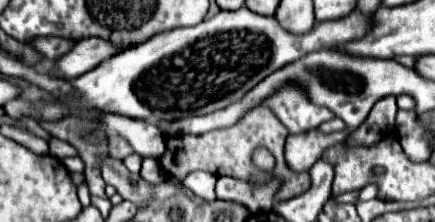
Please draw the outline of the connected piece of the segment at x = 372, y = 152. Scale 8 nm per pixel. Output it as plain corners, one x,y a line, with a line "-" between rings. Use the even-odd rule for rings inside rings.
385,135
379,143
365,147
349,147
347,143
337,143
321,155
323,161
329,161
333,165
335,177
333,177
332,195
338,196
348,191
363,189
367,185
377,185
377,199
383,201
409,201
409,157
405,155
399,135
-
373,167
381,167
381,175
373,175

